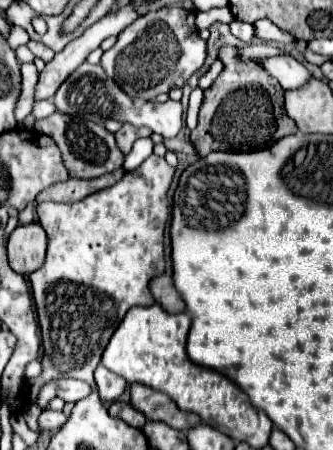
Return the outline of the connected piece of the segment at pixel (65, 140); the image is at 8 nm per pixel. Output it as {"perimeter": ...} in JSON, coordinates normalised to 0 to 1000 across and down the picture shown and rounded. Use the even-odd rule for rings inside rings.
{"perimeter":[[[159,251],[129,269],[105,273],[105,287],[147,300],[171,327],[183,331],[189,362],[207,380],[207,393],[225,398],[285,398],[315,384],[333,384],[369,367],[375,344],[357,336],[339,296],[327,296],[309,278],[255,269],[237,256],[201,256],[201,251]]]}

